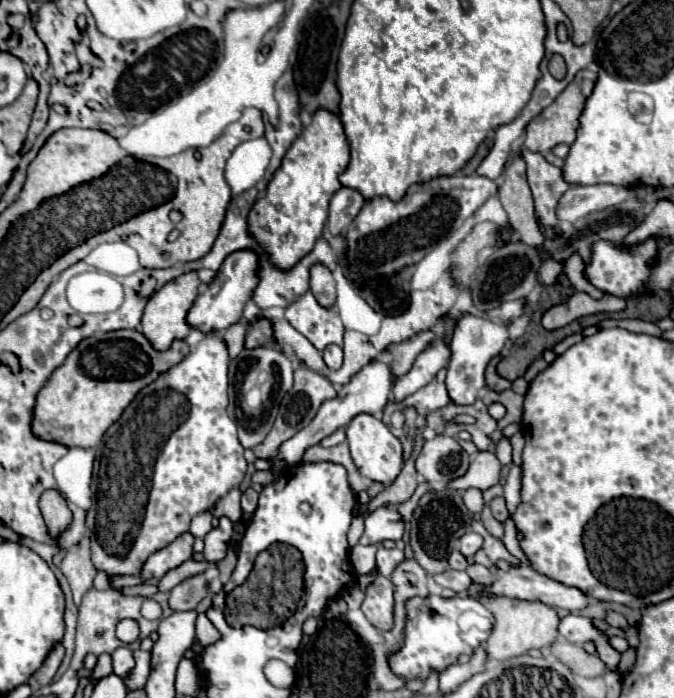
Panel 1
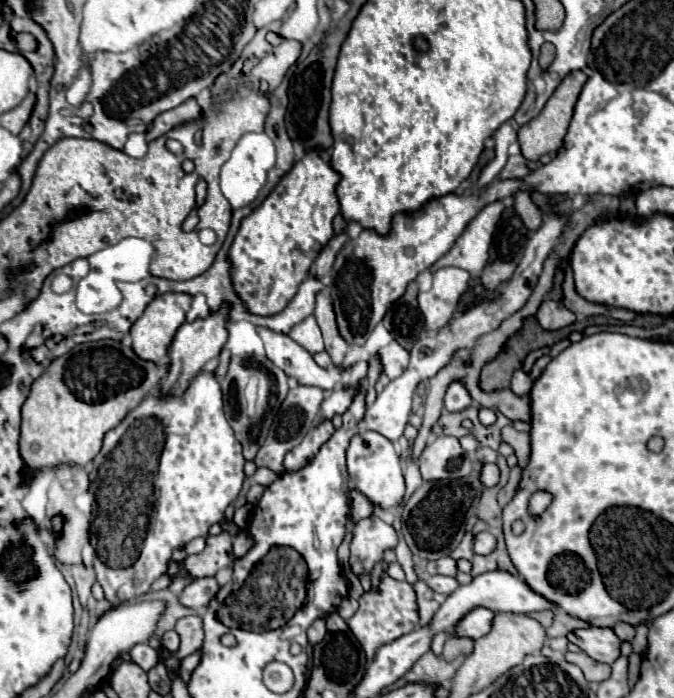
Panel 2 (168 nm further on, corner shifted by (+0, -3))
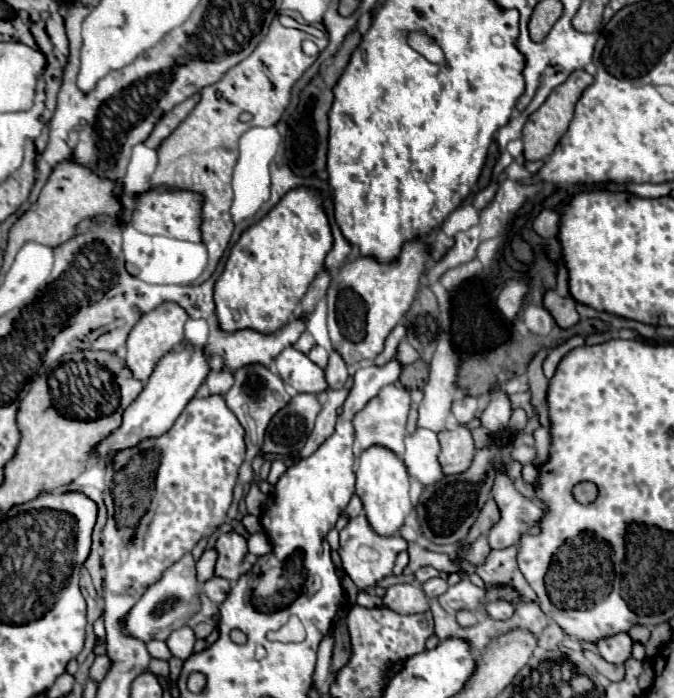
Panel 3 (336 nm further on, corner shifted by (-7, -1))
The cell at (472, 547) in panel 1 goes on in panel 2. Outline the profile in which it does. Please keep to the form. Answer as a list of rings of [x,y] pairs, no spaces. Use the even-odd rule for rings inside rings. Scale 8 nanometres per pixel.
[[[480,532],[474,536],[474,554],[490,554],[496,546],[496,538],[490,532]]]

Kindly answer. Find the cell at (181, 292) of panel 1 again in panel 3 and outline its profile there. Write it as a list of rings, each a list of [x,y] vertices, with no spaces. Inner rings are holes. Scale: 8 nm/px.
[[[161,304],[159,308],[145,314],[135,324],[135,328],[131,330],[131,334],[127,338],[127,358],[125,358],[125,366],[129,368],[129,372],[135,380],[147,382],[147,378],[151,376],[159,358],[165,356],[167,352],[175,350],[179,344],[183,344],[183,326],[185,326],[187,318],[189,316],[185,316],[185,310],[177,308],[177,304]]]

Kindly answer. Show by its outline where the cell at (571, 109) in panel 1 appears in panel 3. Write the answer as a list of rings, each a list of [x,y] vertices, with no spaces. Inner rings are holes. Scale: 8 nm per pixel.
[[[577,70],[573,72],[561,86],[557,86],[549,98],[543,102],[543,106],[539,110],[535,110],[527,122],[525,122],[525,128],[523,128],[523,144],[525,144],[525,150],[523,150],[523,156],[525,160],[543,160],[545,156],[549,156],[553,152],[553,148],[557,146],[559,138],[565,134],[571,118],[573,118],[573,110],[575,110],[575,104],[577,100],[581,98],[583,90],[587,86],[593,84],[593,76],[587,74],[585,70]]]

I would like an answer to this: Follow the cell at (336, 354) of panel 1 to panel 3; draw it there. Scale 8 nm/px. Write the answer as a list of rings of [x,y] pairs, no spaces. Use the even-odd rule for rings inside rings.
[[[313,346],[311,348],[311,352],[307,354],[309,356],[309,360],[313,362],[313,364],[317,364],[319,368],[325,368],[325,364],[327,364],[327,350],[325,348],[321,348],[321,346]]]

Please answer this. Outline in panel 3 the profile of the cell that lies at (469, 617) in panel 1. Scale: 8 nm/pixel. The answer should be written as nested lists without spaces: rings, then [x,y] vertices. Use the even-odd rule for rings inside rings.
[[[507,600],[487,602],[485,608],[487,608],[487,614],[489,614],[491,618],[495,618],[495,620],[507,620],[507,618],[513,616],[513,612],[515,612],[515,606],[513,606],[511,602],[507,602]]]

